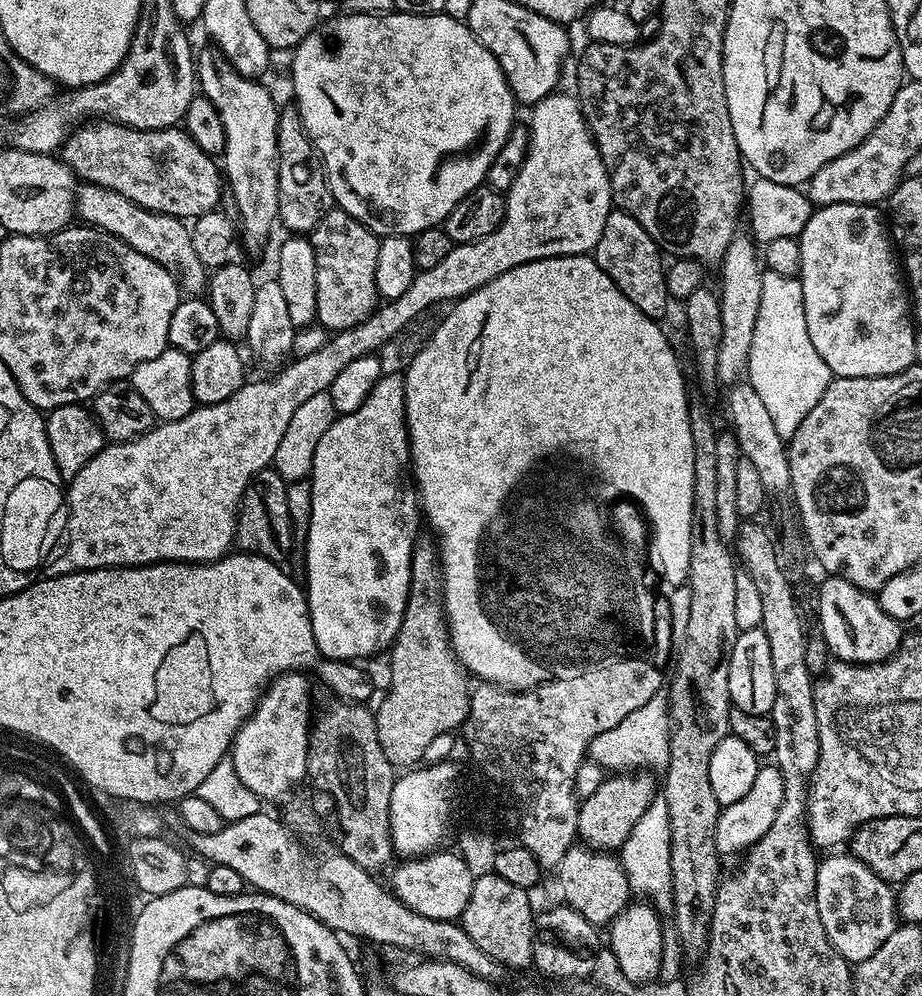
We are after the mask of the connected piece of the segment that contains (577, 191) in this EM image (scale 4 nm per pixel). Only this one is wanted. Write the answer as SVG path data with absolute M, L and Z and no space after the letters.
M557 90L551 96L542 98L537 104L531 105L530 112L532 112L532 121L527 121L526 124L528 129L528 153L522 162L522 170L518 170L514 182L506 190L504 217L493 232L486 234L486 238L478 238L478 242L453 246L446 254L446 258L442 258L442 262L438 262L438 266L430 266L430 270L425 272L417 271L414 282L410 282L410 286L406 286L405 292L398 294L398 298L393 300L384 300L372 311L372 317L366 322L362 322L350 330L342 330L331 335L316 353L308 354L306 357L295 357L292 360L293 364L291 362L285 363L280 370L282 372L274 380L256 380L253 384L252 381L245 382L238 391L230 394L230 398L226 398L226 402L193 407L192 412L186 414L186 418L157 423L149 432L144 432L141 436L135 436L133 440L105 443L104 449L98 454L94 454L94 458L90 458L90 462L86 462L86 466L82 466L82 470L78 470L76 477L67 485L66 512L68 508L68 517L64 520L64 533L57 538L56 545L53 548L51 545L47 549L46 559L42 564L43 575L45 577L61 576L71 572L85 572L86 570L98 570L99 568L137 568L143 564L163 564L165 562L208 564L212 560L221 560L223 556L229 555L236 538L236 513L240 511L242 494L246 490L248 483L254 478L254 474L258 474L263 468L269 467L273 463L278 442L281 441L282 434L285 433L286 426L289 425L290 418L294 415L294 410L297 410L298 406L302 405L302 402L313 397L314 394L327 392L336 375L348 363L354 362L354 358L362 358L363 356L379 353L381 351L379 348L386 347L407 324L414 323L431 304L440 304L443 300L455 302L464 296L469 296L474 290L485 288L494 278L514 270L514 266L522 266L526 262L545 260L555 256L582 256L591 253L595 249L598 238L602 238L602 226L606 226L606 218L614 211L614 205L608 168L602 162L596 139L592 137L592 131L588 129L588 123L580 109L580 101L575 95L569 94L567 96L563 90Z

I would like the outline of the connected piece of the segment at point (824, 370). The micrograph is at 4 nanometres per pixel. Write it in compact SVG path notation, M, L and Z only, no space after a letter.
M765 271L762 278L762 302L758 302L758 322L754 322L754 342L750 342L747 383L754 386L770 413L774 430L784 441L789 441L802 426L802 418L818 406L818 398L826 394L826 386L833 380L830 366L822 362L822 354L810 342L806 330L806 314L802 286L795 276Z

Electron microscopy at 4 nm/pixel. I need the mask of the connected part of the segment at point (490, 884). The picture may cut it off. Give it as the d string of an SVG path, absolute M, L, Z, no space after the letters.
M485 871L485 876L477 875L472 882L470 890L470 902L466 902L466 910L462 917L462 927L466 934L470 934L470 938L474 938L474 946L478 946L478 950L486 950L486 954L490 954L490 958L494 958L505 969L512 968L532 968L532 930L534 927L534 907L532 908L532 900L529 889L519 888L510 882L506 882L506 878L498 878L495 872Z

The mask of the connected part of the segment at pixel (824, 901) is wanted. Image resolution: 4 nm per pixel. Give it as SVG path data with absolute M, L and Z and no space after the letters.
M836 854L825 855L828 857L825 860L823 857L816 866L818 914L822 914L822 926L826 926L826 934L834 950L838 950L838 954L842 954L842 958L846 958L849 965L855 966L870 958L870 954L874 954L874 950L878 950L878 946L882 946L882 942L886 942L886 938L894 934L898 926L898 896L889 881L878 878L878 874L874 874L874 870L870 870L870 866L862 863L857 856L832 855Z

